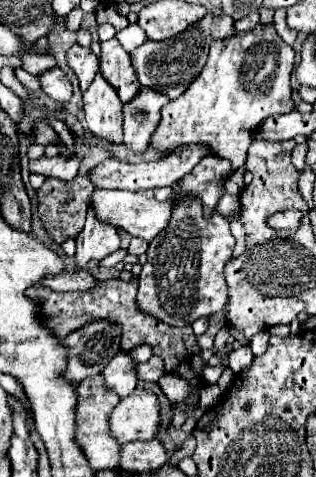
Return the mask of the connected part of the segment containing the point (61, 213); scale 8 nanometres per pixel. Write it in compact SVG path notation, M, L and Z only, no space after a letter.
M89 146L89 152L85 152L85 158L81 160L79 174L71 182L63 182L63 180L57 180L57 178L47 178L43 182L43 186L37 190L37 198L39 198L37 212L39 212L39 218L43 222L43 228L47 230L47 234L51 236L53 242L61 244L67 238L75 238L83 230L85 214L87 214L87 200L89 200L91 192L95 190L95 186L91 186L91 180L89 180L89 170L95 164L103 162L105 158L109 158L109 154L103 152L99 146Z

